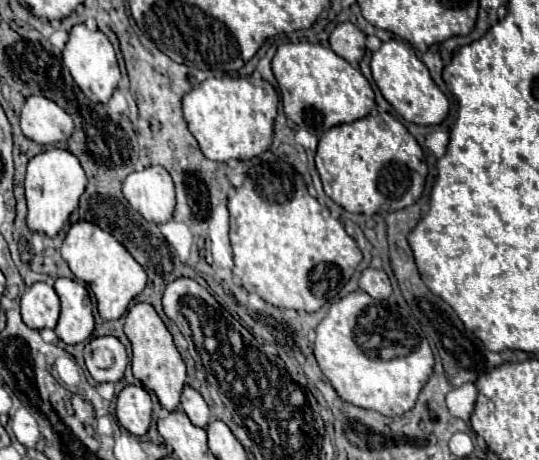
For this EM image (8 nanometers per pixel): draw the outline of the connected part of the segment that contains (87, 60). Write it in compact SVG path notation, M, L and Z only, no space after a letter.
M86 24L72 26L70 38L68 38L68 42L62 50L62 58L64 58L66 68L72 74L74 82L78 84L78 88L92 102L108 102L116 84L120 82L120 68L118 68L118 62L116 62L114 48L112 48L110 40L106 38L106 34L102 34L100 30L90 30Z

